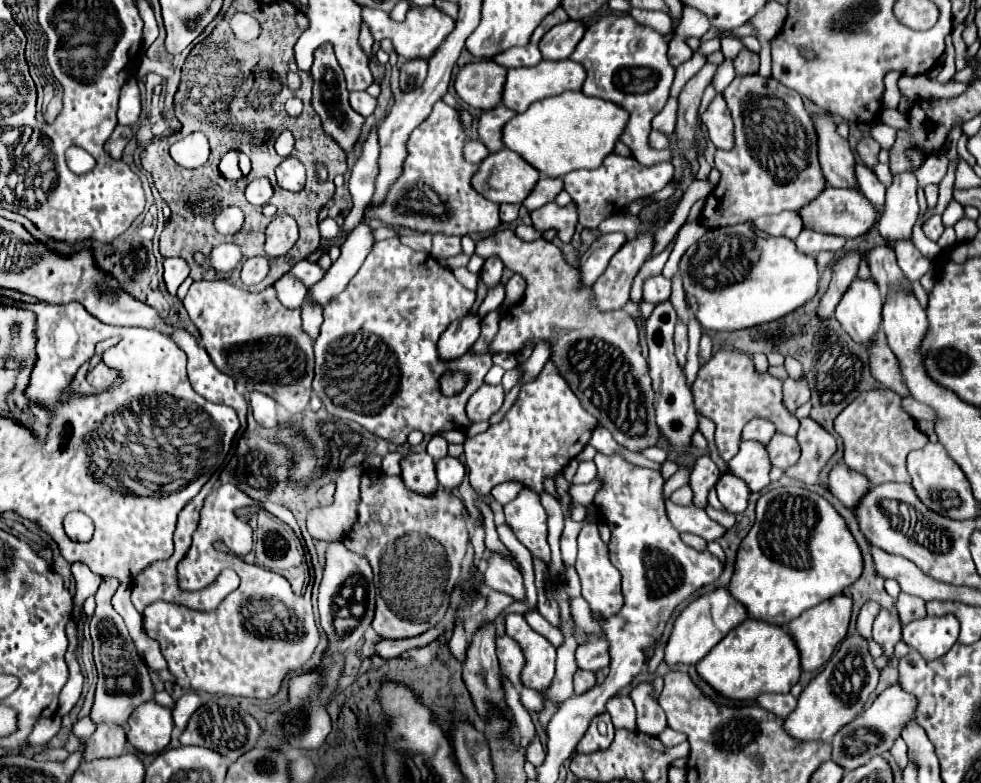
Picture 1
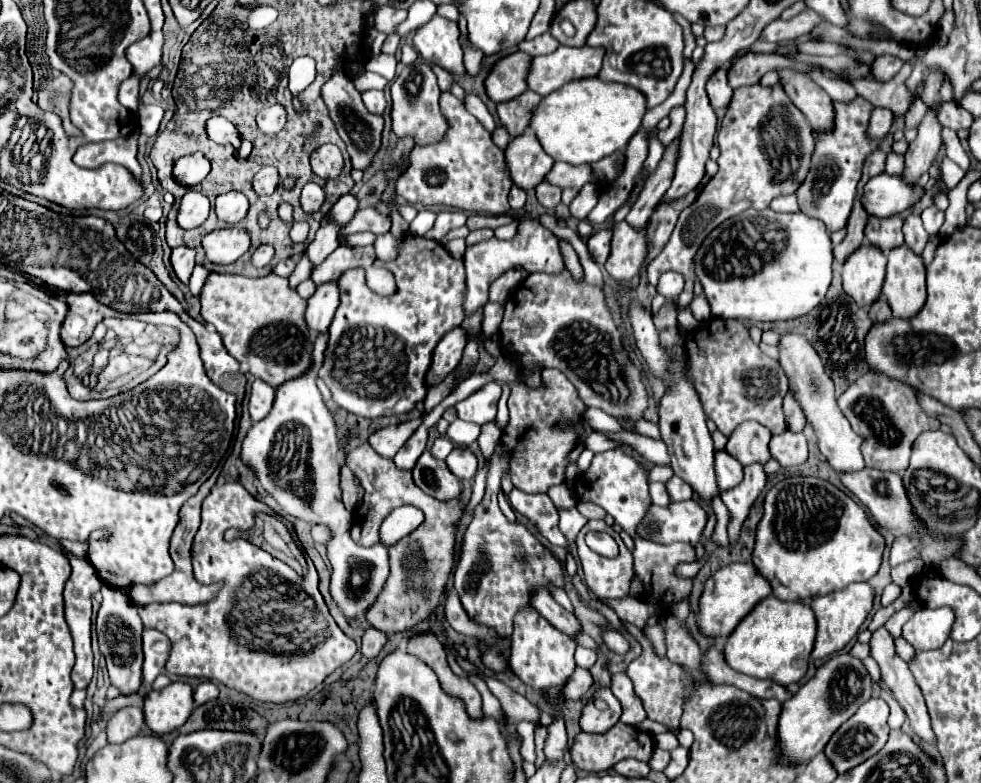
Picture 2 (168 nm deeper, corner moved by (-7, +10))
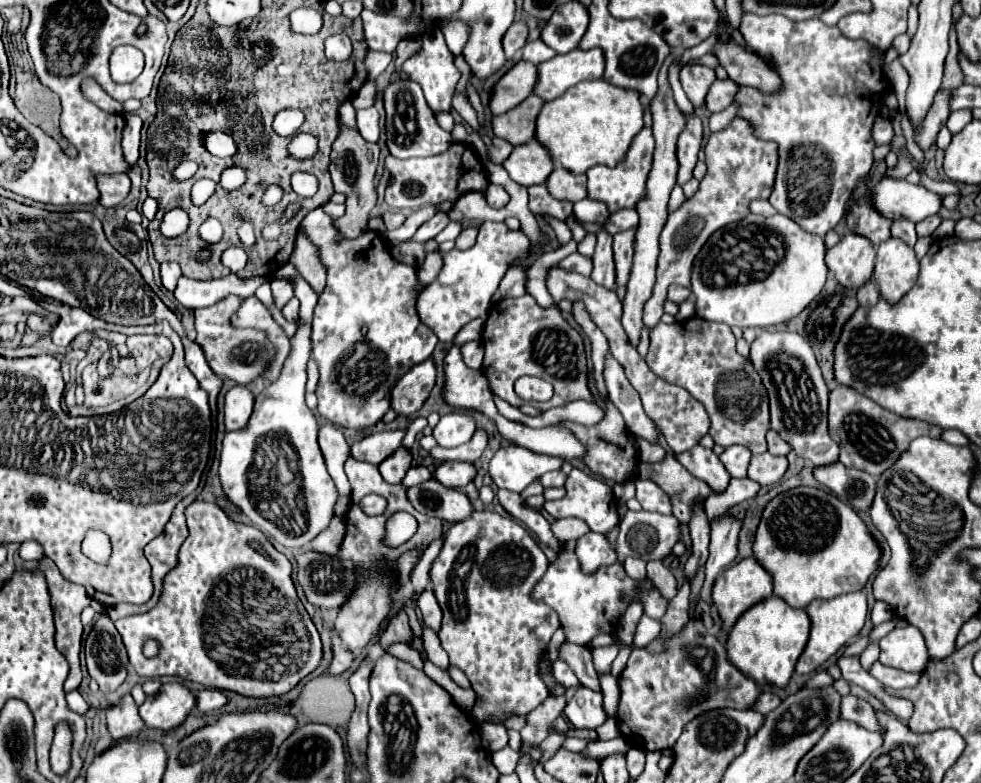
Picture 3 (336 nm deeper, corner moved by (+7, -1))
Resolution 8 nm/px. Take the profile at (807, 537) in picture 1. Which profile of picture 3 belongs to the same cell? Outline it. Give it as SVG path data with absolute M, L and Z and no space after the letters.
M795 487L773 497L763 509L753 557L773 577L773 595L785 599L793 609L803 609L815 599L861 591L879 567L881 551L847 503L823 489Z

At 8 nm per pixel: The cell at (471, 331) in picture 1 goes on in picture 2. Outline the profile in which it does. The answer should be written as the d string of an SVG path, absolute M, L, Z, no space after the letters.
M455 328L447 332L437 344L431 360L431 368L427 370L427 386L441 384L459 364L463 348L467 344L467 332L463 328Z

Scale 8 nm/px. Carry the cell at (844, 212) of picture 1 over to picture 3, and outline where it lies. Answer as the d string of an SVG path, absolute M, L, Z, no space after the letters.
M881 179L869 191L871 205L887 219L921 221L941 207L941 197L923 185L911 185L905 179Z

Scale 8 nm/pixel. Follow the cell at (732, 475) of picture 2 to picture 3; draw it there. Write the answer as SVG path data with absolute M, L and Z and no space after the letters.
M697 445L697 447L677 455L677 461L687 471L691 471L691 475L705 481L715 495L719 495L719 493L723 493L727 489L731 475L711 449L705 449L705 447Z

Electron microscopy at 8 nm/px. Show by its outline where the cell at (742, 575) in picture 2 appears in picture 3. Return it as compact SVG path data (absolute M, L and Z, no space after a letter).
M747 557L743 561L739 561L737 565L729 567L727 573L721 573L717 575L715 579L715 585L713 585L713 591L711 591L711 601L713 601L713 607L717 611L717 617L719 617L719 625L723 627L723 631L727 633L735 621L749 609L753 607L755 603L767 599L773 591L773 581L769 577L769 573L765 569L759 567L759 563L753 559L753 557Z

